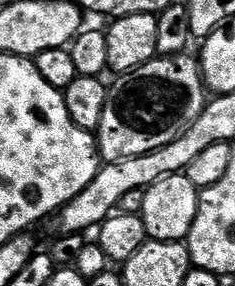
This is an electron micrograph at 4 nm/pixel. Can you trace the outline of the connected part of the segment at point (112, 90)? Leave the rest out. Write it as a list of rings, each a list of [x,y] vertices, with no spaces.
[[[183,52],[155,56],[148,64],[113,79],[114,86],[112,82],[106,95],[104,116],[100,116],[96,131],[103,163],[156,152],[156,148],[164,148],[164,144],[172,144],[172,140],[184,136],[184,132],[200,120],[208,101],[208,91],[199,59],[192,55]]]

